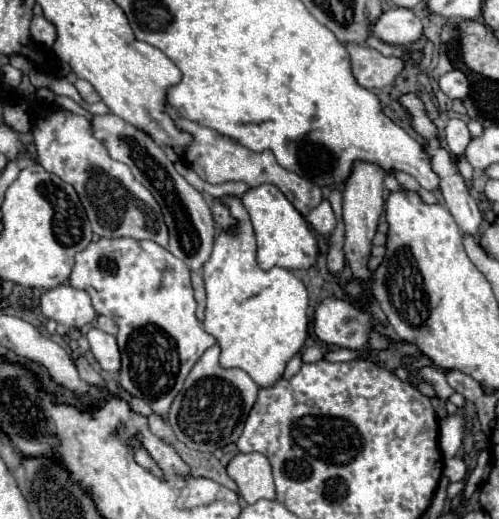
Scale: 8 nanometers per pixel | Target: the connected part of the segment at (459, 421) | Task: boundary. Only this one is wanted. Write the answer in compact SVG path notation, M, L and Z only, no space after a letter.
M455 413L443 419L441 431L439 431L439 447L443 451L443 457L453 457L463 445L463 437L465 437L465 417L463 415Z

